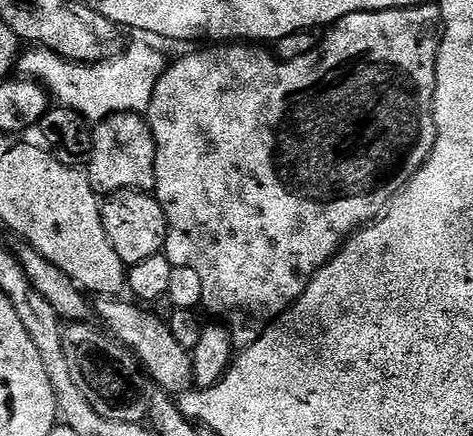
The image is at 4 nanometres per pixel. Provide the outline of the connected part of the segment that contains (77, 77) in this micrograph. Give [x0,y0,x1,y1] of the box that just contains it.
[18,45,166,123]

